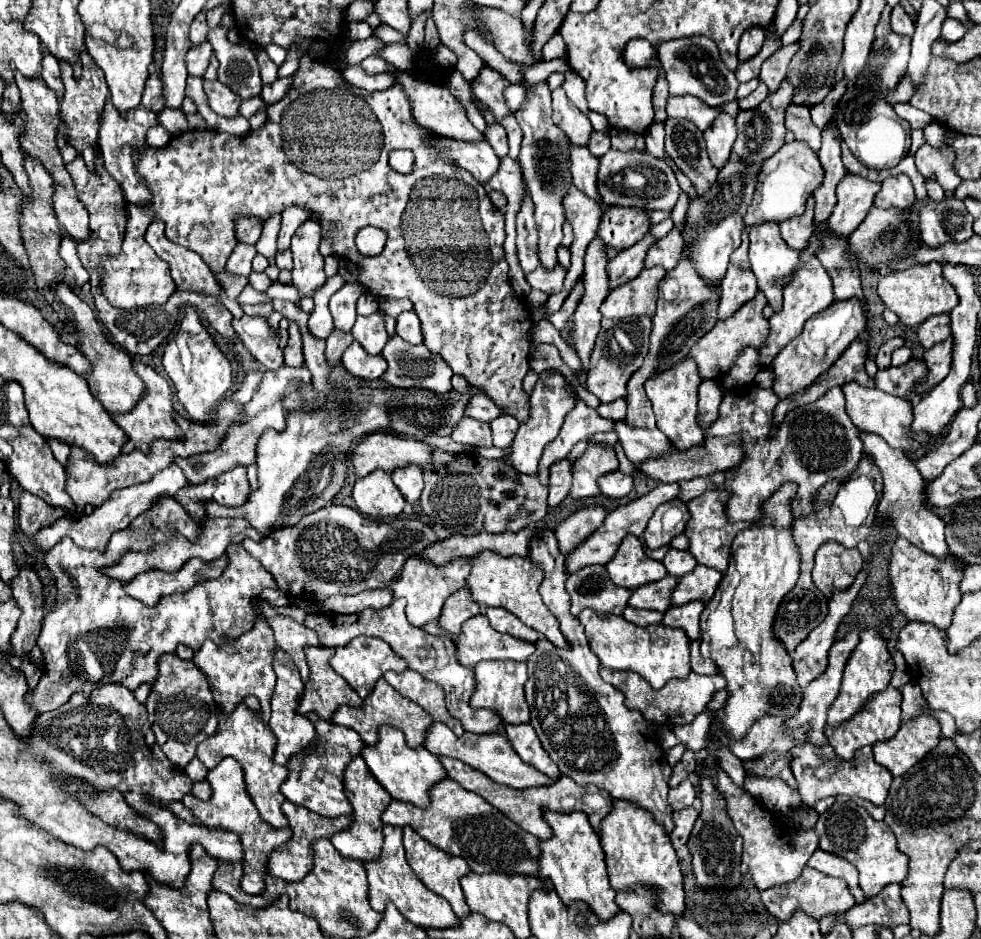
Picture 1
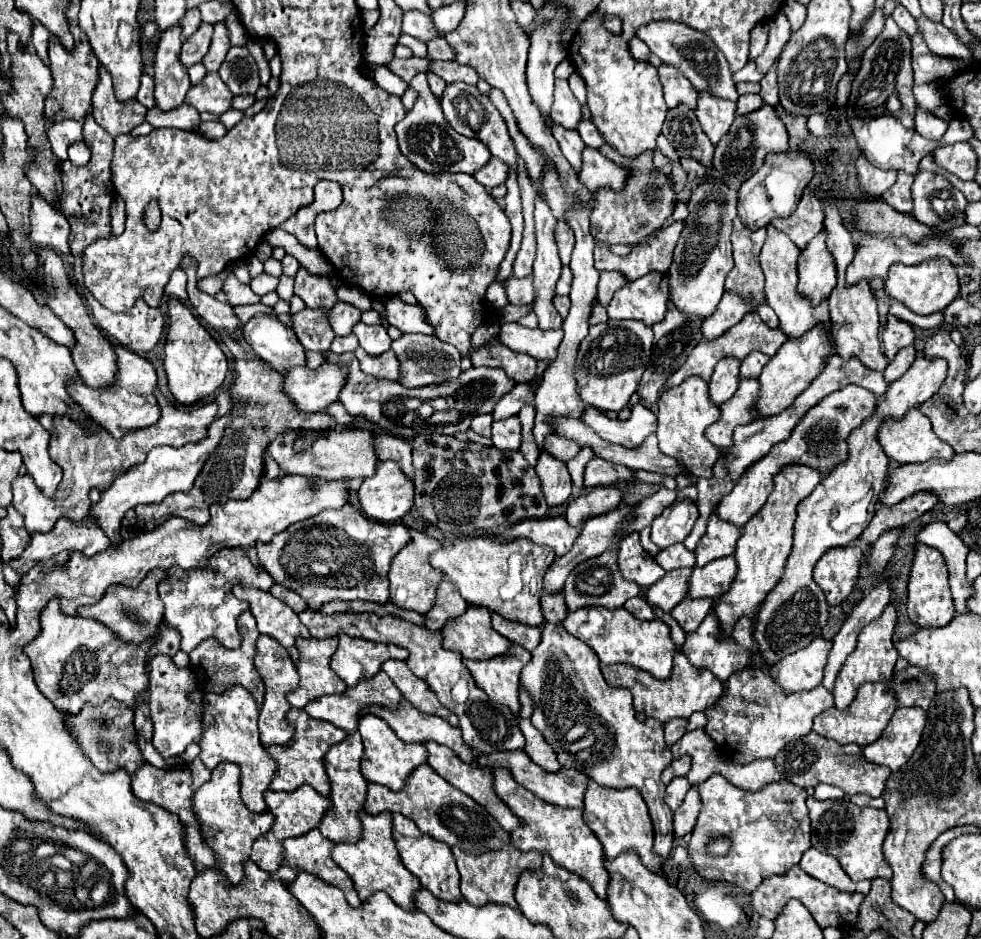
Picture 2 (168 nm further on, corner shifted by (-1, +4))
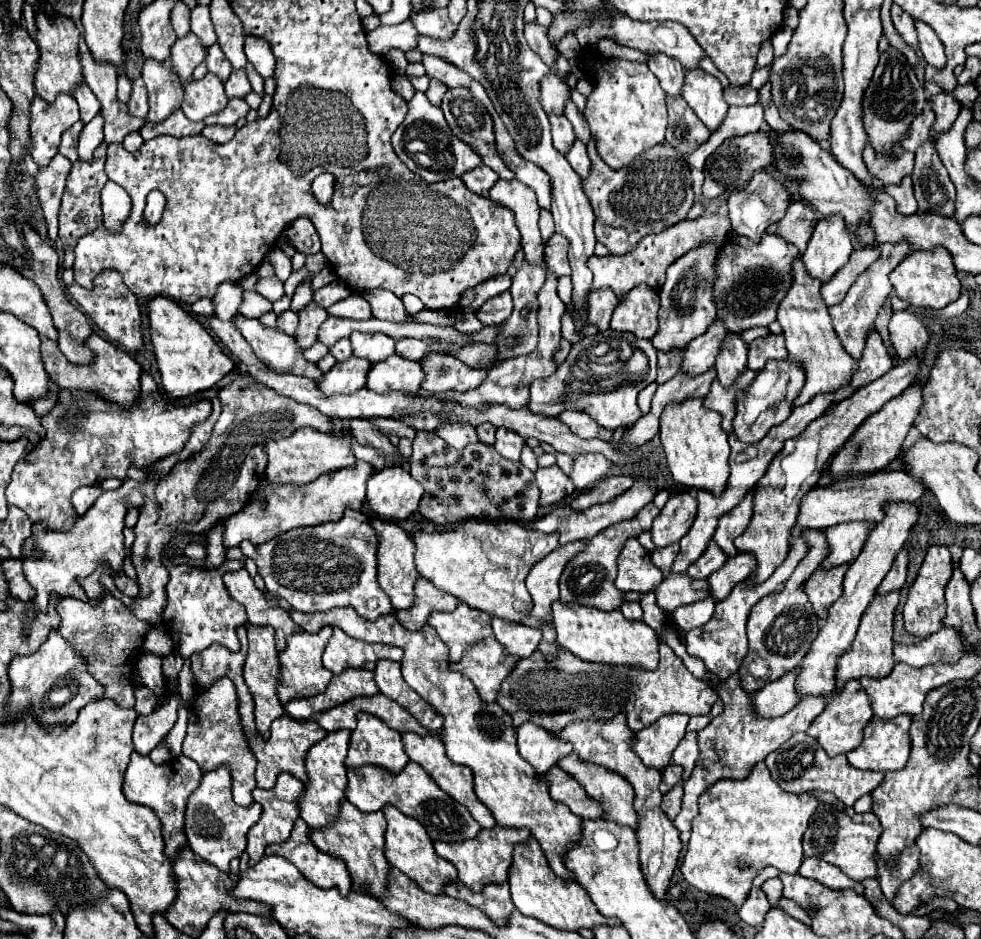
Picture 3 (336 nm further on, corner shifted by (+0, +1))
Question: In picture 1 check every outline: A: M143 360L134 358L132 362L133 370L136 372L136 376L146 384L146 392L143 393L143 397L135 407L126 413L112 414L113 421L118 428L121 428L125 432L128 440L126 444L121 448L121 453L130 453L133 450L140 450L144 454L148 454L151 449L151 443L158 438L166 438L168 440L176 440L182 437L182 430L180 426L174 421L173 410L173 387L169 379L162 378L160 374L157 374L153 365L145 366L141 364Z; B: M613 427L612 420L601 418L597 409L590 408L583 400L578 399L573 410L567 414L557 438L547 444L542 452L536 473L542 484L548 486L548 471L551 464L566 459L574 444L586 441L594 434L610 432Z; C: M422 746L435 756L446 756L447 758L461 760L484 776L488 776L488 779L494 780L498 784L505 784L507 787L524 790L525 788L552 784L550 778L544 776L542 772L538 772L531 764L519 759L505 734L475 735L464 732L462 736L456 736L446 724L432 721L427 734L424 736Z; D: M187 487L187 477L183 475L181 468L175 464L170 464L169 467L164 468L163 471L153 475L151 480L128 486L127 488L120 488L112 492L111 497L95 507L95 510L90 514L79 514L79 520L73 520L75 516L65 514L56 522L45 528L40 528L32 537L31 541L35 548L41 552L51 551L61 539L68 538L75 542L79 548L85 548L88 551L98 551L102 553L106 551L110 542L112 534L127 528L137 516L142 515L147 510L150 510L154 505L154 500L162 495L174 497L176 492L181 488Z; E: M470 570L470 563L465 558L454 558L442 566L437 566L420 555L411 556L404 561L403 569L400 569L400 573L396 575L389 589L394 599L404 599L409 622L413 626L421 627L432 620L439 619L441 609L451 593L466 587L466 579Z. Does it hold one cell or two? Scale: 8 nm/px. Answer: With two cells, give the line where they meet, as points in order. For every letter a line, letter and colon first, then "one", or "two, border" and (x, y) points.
A: one
B: one
C: one
D: one
E: one

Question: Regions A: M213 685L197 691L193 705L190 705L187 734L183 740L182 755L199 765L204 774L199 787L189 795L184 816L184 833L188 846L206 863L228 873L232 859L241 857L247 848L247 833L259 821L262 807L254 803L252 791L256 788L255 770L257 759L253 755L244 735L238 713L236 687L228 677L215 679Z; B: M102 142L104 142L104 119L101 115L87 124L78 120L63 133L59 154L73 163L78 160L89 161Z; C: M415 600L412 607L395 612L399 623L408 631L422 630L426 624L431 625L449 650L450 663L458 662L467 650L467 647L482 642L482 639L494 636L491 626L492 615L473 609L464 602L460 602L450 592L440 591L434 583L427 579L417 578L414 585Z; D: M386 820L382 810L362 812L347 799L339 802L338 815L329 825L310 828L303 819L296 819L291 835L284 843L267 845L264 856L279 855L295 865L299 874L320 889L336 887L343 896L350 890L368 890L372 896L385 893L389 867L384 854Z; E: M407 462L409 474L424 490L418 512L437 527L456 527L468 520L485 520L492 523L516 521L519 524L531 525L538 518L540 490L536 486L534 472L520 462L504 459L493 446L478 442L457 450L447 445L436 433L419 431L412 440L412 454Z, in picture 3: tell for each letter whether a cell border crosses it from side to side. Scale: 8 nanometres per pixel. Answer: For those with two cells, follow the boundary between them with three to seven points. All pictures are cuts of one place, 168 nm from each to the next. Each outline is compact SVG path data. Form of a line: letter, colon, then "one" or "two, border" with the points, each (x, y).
A: two, border (204, 772), (225, 764), (230, 772), (232, 798), (239, 805), (243, 806), (254, 803)
B: two, border (86, 124), (81, 129), (77, 141), (79, 159)
C: two, border (459, 601), (452, 610), (434, 611), (426, 619), (427, 623)
D: two, border (310, 828), (310, 840), (325, 853), (333, 854), (343, 862), (350, 875), (352, 889)
E: one

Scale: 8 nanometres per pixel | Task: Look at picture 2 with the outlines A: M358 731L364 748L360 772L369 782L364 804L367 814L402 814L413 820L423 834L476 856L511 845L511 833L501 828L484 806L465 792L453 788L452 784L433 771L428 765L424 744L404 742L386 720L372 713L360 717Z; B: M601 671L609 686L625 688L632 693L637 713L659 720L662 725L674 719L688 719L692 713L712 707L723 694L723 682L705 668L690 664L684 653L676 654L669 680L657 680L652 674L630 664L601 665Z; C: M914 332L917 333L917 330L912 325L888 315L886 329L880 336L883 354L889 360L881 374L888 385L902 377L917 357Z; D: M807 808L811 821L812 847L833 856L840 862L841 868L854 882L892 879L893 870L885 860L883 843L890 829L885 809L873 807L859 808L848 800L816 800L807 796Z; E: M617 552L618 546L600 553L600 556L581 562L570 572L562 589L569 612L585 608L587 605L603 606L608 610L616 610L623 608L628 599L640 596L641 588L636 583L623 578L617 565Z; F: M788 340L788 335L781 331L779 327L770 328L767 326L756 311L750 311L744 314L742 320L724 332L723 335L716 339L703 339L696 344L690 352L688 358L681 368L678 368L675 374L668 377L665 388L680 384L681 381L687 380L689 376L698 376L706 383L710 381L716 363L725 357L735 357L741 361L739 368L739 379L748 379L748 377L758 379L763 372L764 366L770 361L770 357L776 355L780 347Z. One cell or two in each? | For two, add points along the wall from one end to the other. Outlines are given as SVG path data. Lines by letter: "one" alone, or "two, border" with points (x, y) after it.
A: two, border (427, 765), (419, 765), (398, 790), (379, 783), (369, 783)
B: one
C: two, border (915, 346), (906, 345), (902, 347), (889, 361)
D: one
E: one
F: two, border (769, 357), (761, 351), (755, 350), (740, 360)

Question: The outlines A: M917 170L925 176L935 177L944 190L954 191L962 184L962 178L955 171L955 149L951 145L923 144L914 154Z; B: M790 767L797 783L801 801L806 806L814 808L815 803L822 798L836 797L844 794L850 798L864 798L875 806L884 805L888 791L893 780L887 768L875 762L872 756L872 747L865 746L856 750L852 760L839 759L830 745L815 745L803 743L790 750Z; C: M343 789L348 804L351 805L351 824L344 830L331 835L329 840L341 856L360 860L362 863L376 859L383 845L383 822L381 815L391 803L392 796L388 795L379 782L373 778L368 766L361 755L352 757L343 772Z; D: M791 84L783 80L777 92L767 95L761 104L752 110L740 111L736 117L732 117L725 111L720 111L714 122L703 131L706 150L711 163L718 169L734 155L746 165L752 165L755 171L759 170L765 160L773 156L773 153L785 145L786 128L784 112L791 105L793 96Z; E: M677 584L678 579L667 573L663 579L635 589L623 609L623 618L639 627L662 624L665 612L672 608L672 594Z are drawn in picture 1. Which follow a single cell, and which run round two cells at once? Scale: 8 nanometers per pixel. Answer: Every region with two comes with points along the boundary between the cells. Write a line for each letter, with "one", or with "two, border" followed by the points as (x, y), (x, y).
A: one
B: one
C: one
D: two, border (734, 117), (736, 136), (730, 150), (732, 154)
E: two, border (628, 606), (655, 609), (663, 615)

